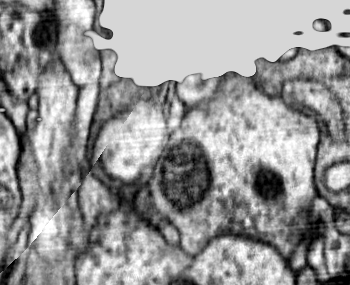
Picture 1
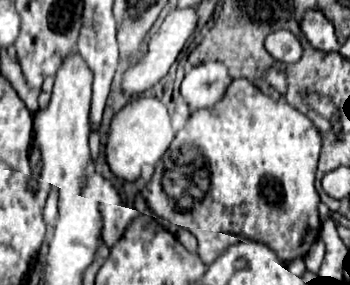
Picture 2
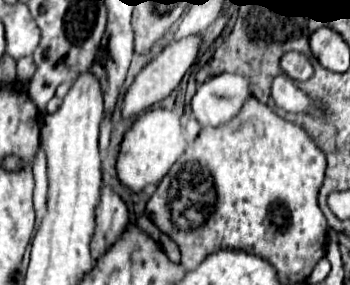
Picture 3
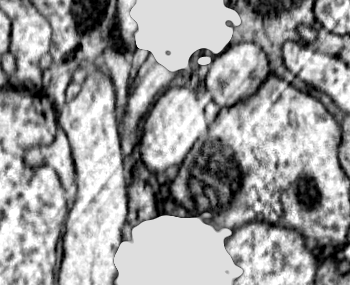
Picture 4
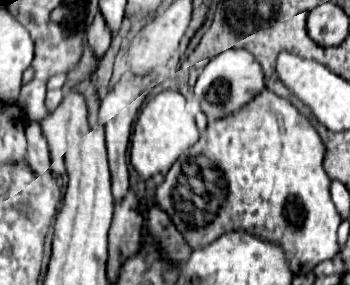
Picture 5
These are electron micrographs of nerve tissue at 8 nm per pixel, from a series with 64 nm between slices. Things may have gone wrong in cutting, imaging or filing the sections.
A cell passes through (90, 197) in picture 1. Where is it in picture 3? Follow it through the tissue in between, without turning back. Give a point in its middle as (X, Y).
(112, 210)

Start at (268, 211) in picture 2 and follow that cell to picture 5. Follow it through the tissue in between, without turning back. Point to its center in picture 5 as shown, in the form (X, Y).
(260, 171)

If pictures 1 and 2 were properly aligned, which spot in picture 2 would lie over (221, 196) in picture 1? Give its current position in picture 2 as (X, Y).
(222, 197)

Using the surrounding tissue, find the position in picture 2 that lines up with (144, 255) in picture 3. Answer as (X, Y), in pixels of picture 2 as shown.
(160, 251)

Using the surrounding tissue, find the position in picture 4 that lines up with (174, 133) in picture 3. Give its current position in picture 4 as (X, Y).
(192, 113)

